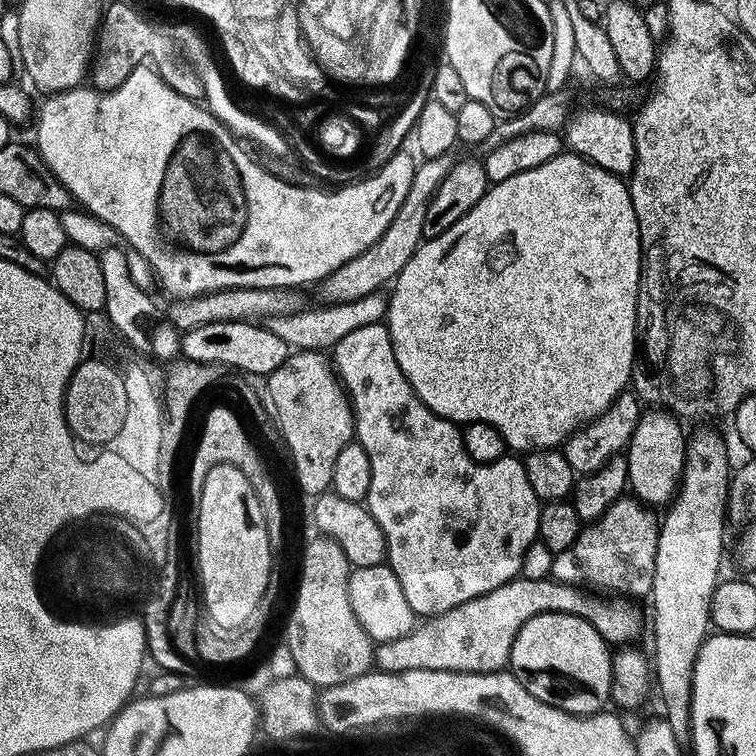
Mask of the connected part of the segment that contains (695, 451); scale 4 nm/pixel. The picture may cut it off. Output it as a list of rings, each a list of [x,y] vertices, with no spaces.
[[[696,426],[686,440],[684,473],[680,488],[671,504],[667,505],[665,516],[660,520],[660,537],[656,569],[652,579],[652,648],[650,659],[654,665],[654,688],[664,699],[662,718],[670,724],[678,742],[683,746],[692,743],[692,683],[694,666],[704,641],[710,635],[711,600],[718,581],[721,579],[720,563],[724,560],[724,511],[730,505],[730,485],[734,475],[734,464],[728,461],[728,448],[724,440],[712,428]]]

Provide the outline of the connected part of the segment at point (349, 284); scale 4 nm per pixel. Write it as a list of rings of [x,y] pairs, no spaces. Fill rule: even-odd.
[[[451,155],[439,156],[438,158],[424,158],[416,165],[416,173],[412,179],[410,190],[398,206],[398,214],[390,218],[390,226],[362,254],[350,258],[342,266],[338,266],[330,274],[326,274],[317,284],[316,292],[321,296],[325,305],[345,304],[366,298],[366,294],[387,289],[395,281],[397,274],[410,262],[410,258],[416,253],[424,240],[424,227],[426,226],[426,210],[430,206],[430,198],[438,190],[438,186],[446,174],[450,174],[454,163]]]

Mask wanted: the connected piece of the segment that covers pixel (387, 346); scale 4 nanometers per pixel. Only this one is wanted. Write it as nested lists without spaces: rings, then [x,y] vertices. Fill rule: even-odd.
[[[387,323],[362,326],[362,330],[353,330],[352,333],[346,334],[346,338],[342,338],[336,347],[331,349],[330,359],[337,376],[340,377],[340,383],[344,385],[344,390],[348,393],[348,399],[352,402],[352,416],[356,420],[355,443],[363,446],[366,450],[366,458],[370,458],[370,490],[366,507],[368,513],[378,522],[378,526],[382,526],[382,534],[386,538],[388,547],[386,563],[394,570],[398,582],[402,582],[402,594],[406,594],[406,602],[410,602],[410,610],[413,614],[420,618],[441,616],[446,614],[446,610],[454,610],[462,602],[470,602],[470,598],[478,598],[506,582],[517,579],[520,576],[522,558],[526,550],[540,535],[542,507],[541,500],[536,497],[530,486],[530,478],[526,478],[523,459],[512,454],[505,454],[501,460],[496,460],[493,464],[474,462],[464,449],[463,431],[451,420],[434,414],[434,410],[430,410],[430,406],[426,406],[422,398],[418,398],[406,374],[402,374],[402,366],[398,366],[398,358],[394,358],[394,346],[390,342]]]

